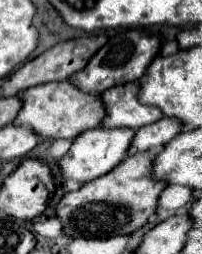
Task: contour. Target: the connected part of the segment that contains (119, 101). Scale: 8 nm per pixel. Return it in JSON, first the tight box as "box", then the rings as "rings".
{"box":[101,81,163,129],"rings":[[[141,81],[125,83],[111,87],[101,97],[105,99],[107,117],[103,119],[105,127],[133,127],[139,129],[143,125],[155,123],[163,117],[159,107],[145,105],[139,101]]]}

